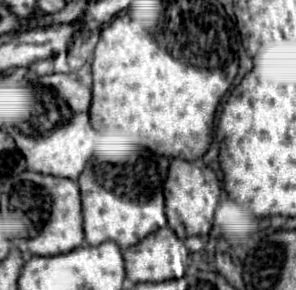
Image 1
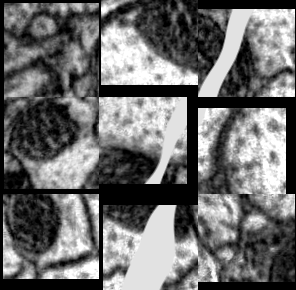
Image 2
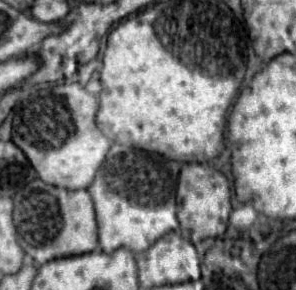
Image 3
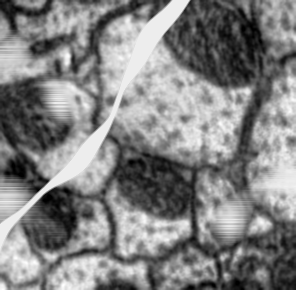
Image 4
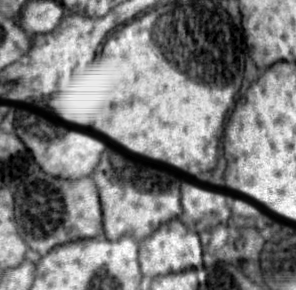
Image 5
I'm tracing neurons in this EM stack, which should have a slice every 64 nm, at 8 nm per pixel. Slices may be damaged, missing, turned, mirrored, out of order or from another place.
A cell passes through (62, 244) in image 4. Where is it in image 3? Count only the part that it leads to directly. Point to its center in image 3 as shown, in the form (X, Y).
(51, 223)

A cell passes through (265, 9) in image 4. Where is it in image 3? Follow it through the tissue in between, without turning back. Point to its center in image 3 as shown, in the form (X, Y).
(281, 16)

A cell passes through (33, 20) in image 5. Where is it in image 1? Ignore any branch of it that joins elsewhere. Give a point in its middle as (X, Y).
(51, 3)

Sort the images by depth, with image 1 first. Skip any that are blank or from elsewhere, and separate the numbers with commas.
1, 2, 3, 5, 4

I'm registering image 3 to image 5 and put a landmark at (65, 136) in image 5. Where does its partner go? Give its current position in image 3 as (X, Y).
(60, 148)

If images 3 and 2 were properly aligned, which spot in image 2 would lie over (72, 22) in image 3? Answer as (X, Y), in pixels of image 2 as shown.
(61, 38)

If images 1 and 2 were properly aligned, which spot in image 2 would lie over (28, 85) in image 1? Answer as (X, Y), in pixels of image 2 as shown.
(39, 107)

